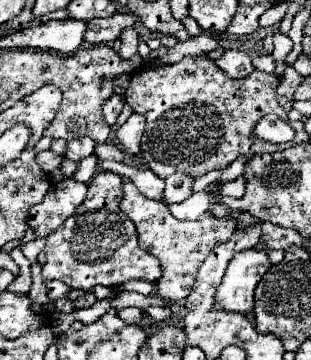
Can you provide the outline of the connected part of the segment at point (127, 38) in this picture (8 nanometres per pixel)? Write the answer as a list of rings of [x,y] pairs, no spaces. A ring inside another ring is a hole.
[[[135,29],[123,31],[123,35],[121,35],[121,47],[119,47],[119,57],[123,61],[127,61],[133,55],[137,55],[137,43],[139,43],[139,37],[137,37]]]

